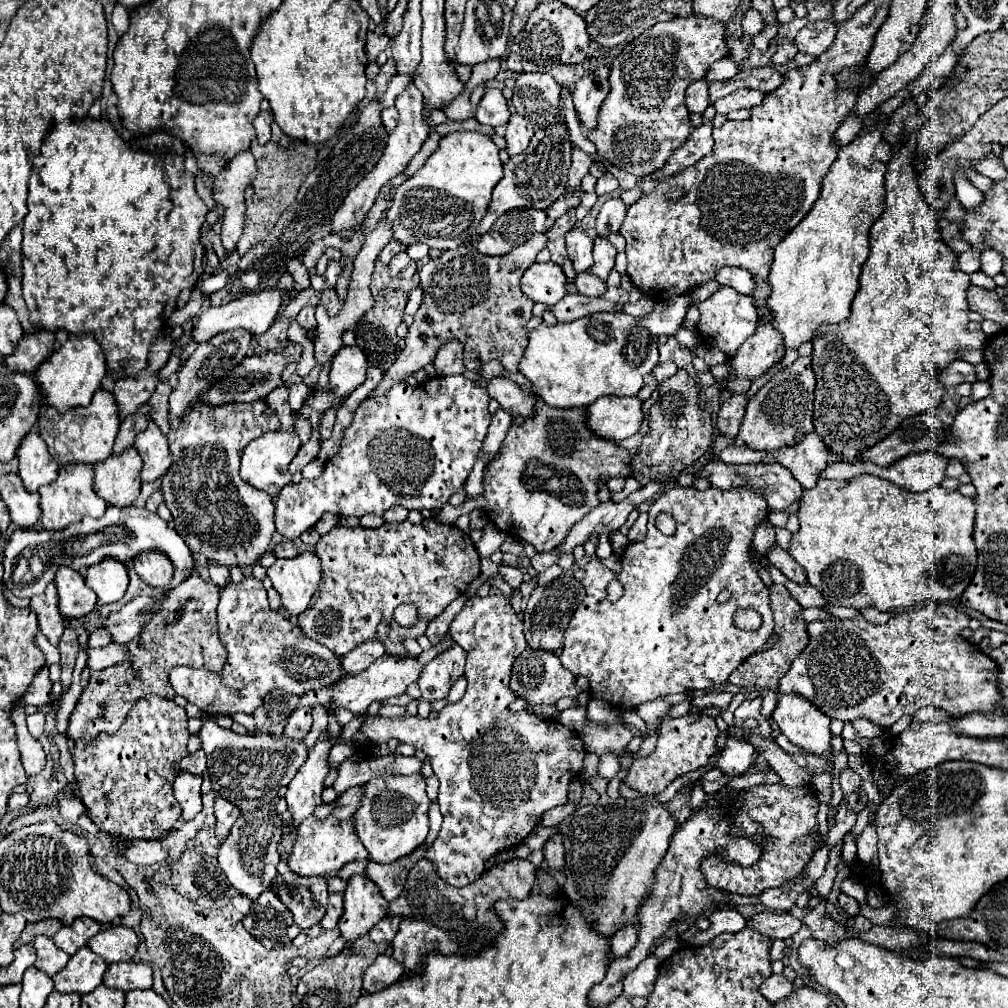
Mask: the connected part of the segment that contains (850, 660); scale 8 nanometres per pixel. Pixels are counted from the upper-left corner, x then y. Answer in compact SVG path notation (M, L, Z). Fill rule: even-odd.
M930 604L922 610L896 614L882 626L870 624L862 616L850 620L834 618L810 622L810 642L779 681L778 692L796 692L816 704L830 718L838 718L842 722L868 718L882 728L890 728L906 714L916 714L926 704L942 708L954 716L974 710L994 710L1000 700L1000 690L996 682L998 664L990 656L982 654L968 640L960 638L960 632L967 628L969 622L969 616L948 604Z

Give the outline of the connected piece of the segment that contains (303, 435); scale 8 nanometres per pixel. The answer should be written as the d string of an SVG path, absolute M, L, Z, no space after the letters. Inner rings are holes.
M297 416L295 418L294 424L295 424L294 431L299 436L301 443L304 444L308 442L312 432L312 428L310 427L311 426L310 421L306 420L302 416Z

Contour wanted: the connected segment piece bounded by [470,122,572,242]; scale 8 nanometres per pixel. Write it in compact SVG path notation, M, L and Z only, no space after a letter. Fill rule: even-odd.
M564 122L536 130L536 134L530 140L528 150L518 156L510 156L502 164L504 178L496 184L488 212L486 212L484 220L480 222L480 232L474 232L470 236L470 242L478 240L484 232L488 232L492 228L492 224L498 220L498 216L502 216L508 210L514 210L514 208L544 210L552 202L556 202L564 194L564 188L566 188L570 156L572 156L572 142L568 138L568 130L566 130Z

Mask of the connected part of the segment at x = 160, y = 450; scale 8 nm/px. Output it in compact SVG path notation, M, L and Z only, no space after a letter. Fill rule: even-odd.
M150 422L148 428L136 436L134 446L144 460L144 468L140 472L142 482L156 482L158 478L162 478L172 464L172 454L168 448L168 440L160 432L160 428Z

